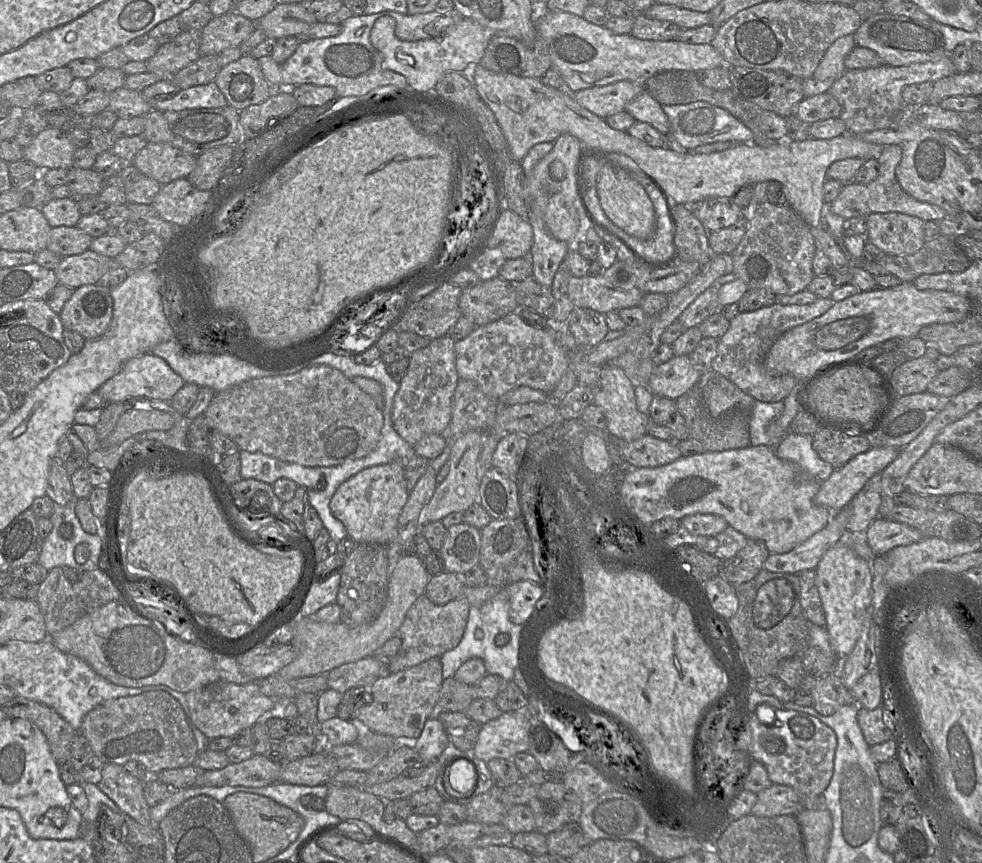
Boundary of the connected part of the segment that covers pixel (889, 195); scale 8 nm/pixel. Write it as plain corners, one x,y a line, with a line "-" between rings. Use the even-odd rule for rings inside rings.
883,145
884,148
878,156
879,164
878,176
872,182
861,185
854,181
844,184
841,192
830,204
830,210
844,220
859,217
866,218
873,213
897,212
909,216
915,216
922,221
940,221
946,215
945,211
935,205
921,202
908,195
901,188
896,178
896,168
902,159
902,149
899,145

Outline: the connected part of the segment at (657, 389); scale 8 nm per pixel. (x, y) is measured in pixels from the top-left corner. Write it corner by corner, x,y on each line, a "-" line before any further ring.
688,355
673,356
669,361
655,366
647,383
654,395
677,400
698,384
700,375

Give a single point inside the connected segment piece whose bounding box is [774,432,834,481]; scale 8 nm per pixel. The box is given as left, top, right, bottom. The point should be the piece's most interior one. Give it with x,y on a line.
797,448

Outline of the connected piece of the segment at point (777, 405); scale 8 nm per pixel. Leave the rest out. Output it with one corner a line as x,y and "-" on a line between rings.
755,400
749,423
750,446
766,445
770,447
771,439
767,434
767,427
773,419
780,417
783,410
783,401
761,402

